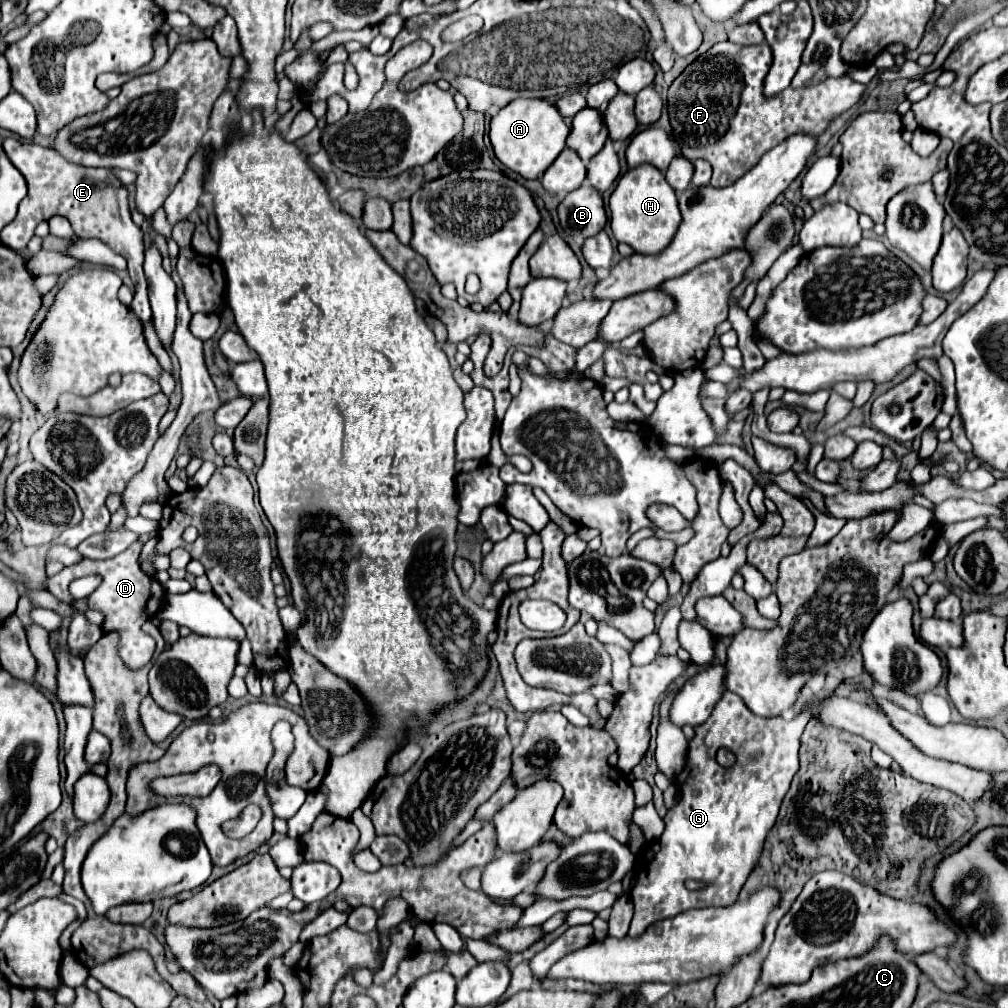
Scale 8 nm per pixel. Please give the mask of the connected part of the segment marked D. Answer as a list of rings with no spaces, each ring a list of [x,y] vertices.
[[[137,538],[125,552],[113,556],[113,558],[107,558],[107,560],[89,560],[85,558],[81,564],[75,564],[75,566],[67,566],[63,568],[59,574],[55,576],[49,576],[43,586],[55,594],[59,600],[67,602],[67,604],[73,604],[77,602],[71,594],[69,594],[69,584],[81,576],[91,576],[91,574],[97,574],[101,576],[101,584],[95,588],[95,592],[91,592],[87,596],[87,606],[91,610],[99,610],[103,614],[103,626],[105,626],[105,632],[117,632],[119,634],[119,644],[117,644],[117,652],[121,656],[121,660],[131,668],[143,668],[151,656],[153,656],[153,650],[155,650],[155,642],[151,636],[147,636],[143,630],[141,630],[141,624],[145,620],[151,620],[157,610],[161,610],[161,602],[165,600],[165,588],[151,576],[147,576],[141,568],[139,568],[139,554],[141,554],[141,548],[143,548],[143,542],[141,538]]]

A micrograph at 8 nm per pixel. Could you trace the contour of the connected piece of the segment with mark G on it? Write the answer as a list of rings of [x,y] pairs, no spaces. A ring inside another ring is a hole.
[[[725,692],[711,716],[695,728],[693,740],[689,740],[687,760],[681,774],[675,776],[675,784],[681,790],[679,800],[665,814],[665,830],[663,834],[649,846],[645,858],[637,858],[637,884],[631,890],[631,900],[635,904],[635,914],[631,920],[629,936],[641,936],[649,924],[659,918],[673,918],[689,908],[705,908],[705,906],[729,906],[737,902],[739,892],[755,866],[759,852],[763,850],[763,842],[767,832],[773,828],[773,822],[779,814],[779,806],[783,796],[789,790],[789,784],[799,770],[799,738],[803,728],[811,720],[809,714],[799,714],[793,720],[785,720],[781,716],[761,718],[747,710],[741,698],[733,692]],[[727,746],[735,754],[735,766],[723,768],[715,760],[717,748]],[[687,880],[703,880],[707,884],[705,890],[691,892],[685,888]]]

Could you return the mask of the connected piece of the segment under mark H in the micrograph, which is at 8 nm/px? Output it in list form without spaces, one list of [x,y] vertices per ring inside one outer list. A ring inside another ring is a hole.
[[[641,164],[621,176],[609,198],[609,210],[615,240],[629,244],[639,254],[659,254],[665,250],[681,222],[675,190],[667,184],[663,172],[651,164]]]

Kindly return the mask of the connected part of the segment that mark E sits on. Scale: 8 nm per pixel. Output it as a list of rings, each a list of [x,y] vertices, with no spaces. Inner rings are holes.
[[[7,138],[3,142],[3,148],[9,160],[13,162],[13,166],[23,174],[29,192],[21,200],[15,220],[1,230],[1,242],[9,248],[25,248],[27,242],[33,238],[35,226],[41,220],[49,220],[55,214],[65,216],[71,222],[77,238],[97,238],[127,260],[127,270],[134,286],[134,297],[130,308],[143,324],[151,320],[148,284],[143,270],[144,233],[131,220],[129,192],[117,180],[113,170],[71,164],[49,148],[37,146],[33,142],[21,142],[15,138]]]

